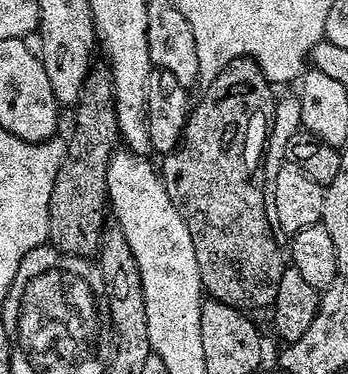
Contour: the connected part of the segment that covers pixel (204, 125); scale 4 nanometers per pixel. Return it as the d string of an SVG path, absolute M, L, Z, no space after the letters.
M239 61L231 63L225 67L217 77L209 84L206 96L202 100L197 100L196 106L190 113L186 121L186 129L182 132L182 141L175 151L169 152L166 159L160 163L160 174L162 183L166 187L168 197L176 205L184 225L188 225L188 233L192 233L192 249L196 249L196 265L200 269L200 281L202 290L207 296L224 305L232 305L237 311L255 313L261 307L269 308L276 297L276 289L280 289L280 277L285 273L287 264L284 262L284 251L278 248L278 243L274 240L276 231L270 225L266 216L264 205L264 193L262 192L262 179L260 172L262 170L262 160L266 153L266 140L270 138L270 123L274 120L274 105L276 102L275 88L266 80L264 73L258 68L257 63L253 61Z

